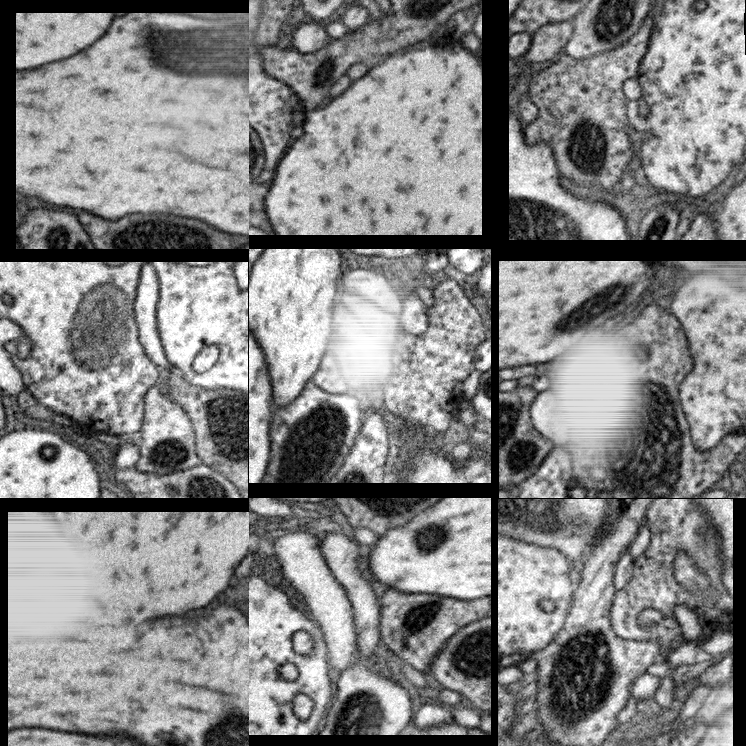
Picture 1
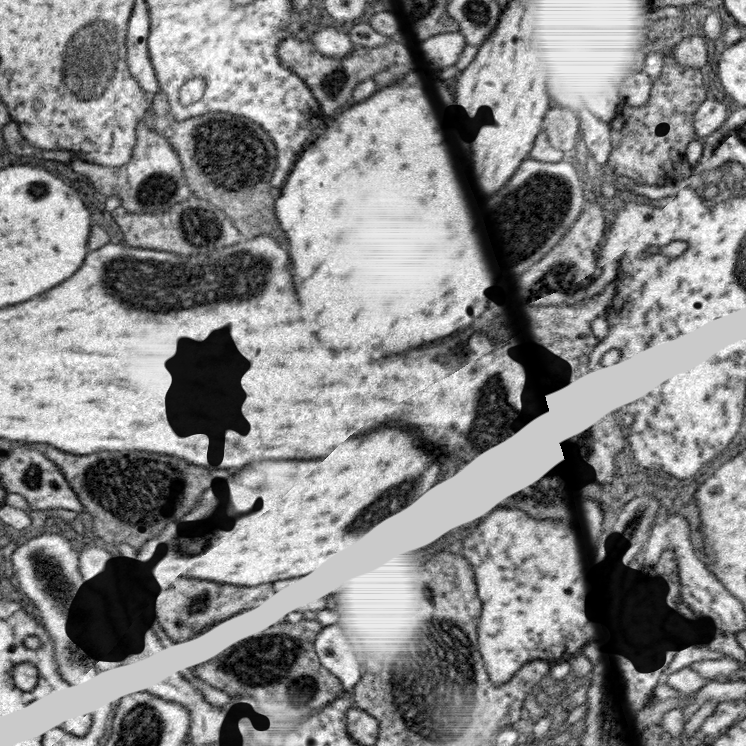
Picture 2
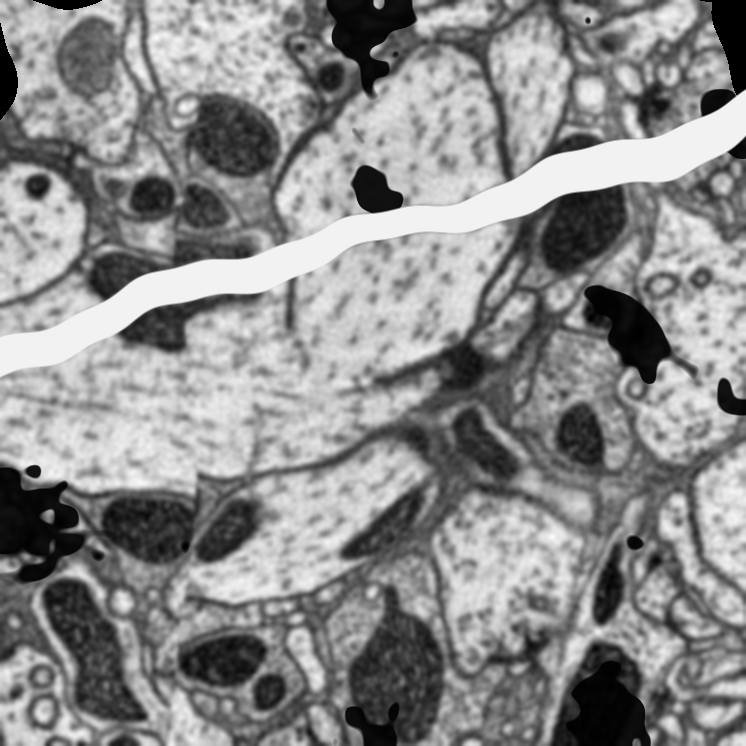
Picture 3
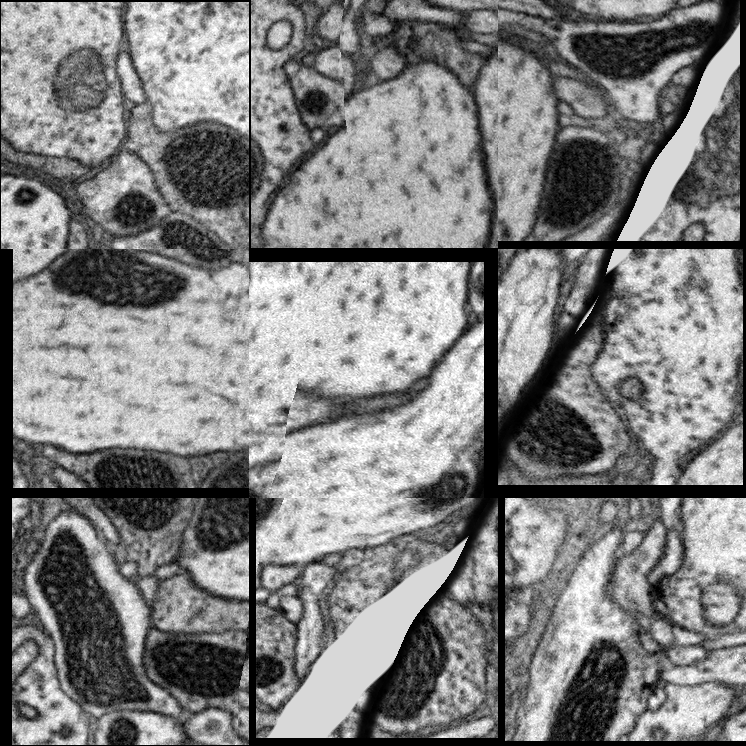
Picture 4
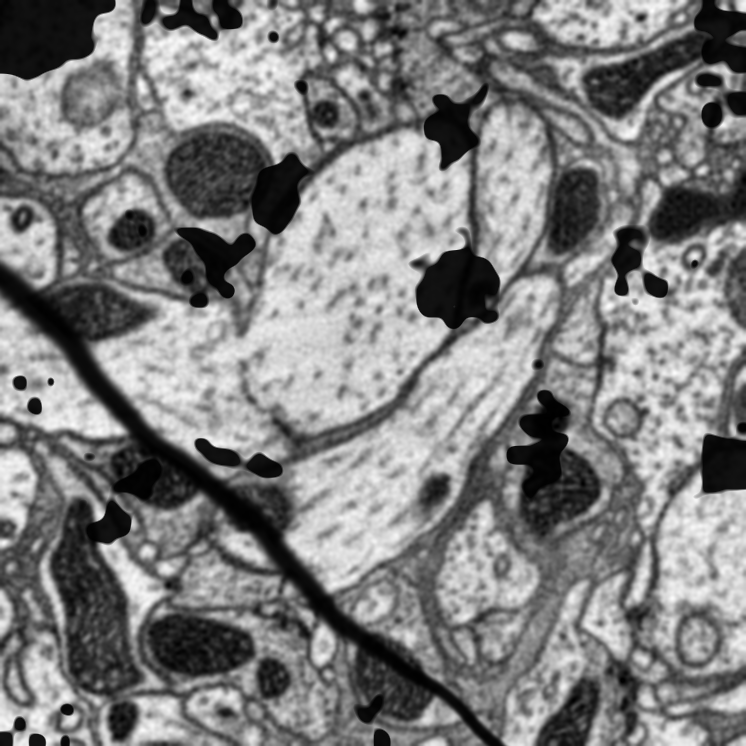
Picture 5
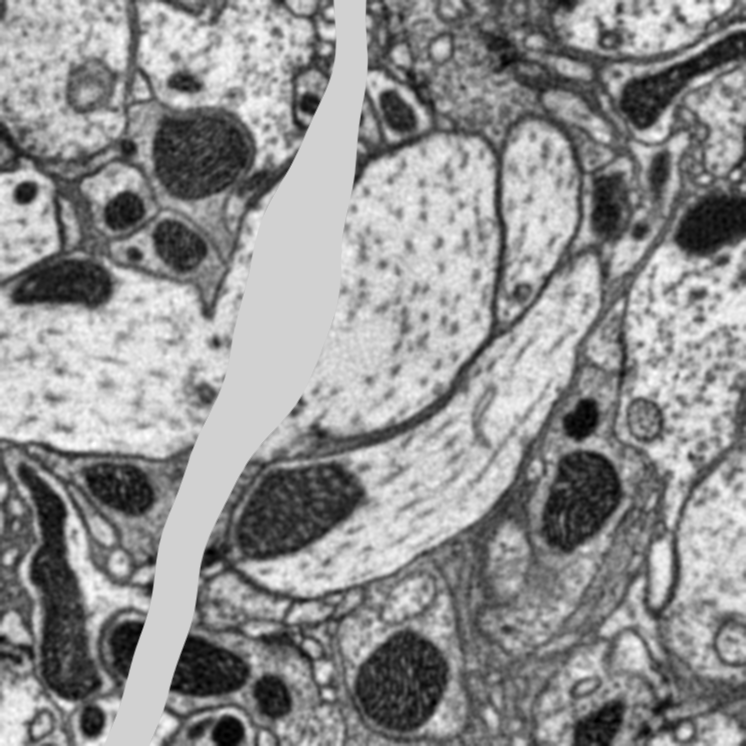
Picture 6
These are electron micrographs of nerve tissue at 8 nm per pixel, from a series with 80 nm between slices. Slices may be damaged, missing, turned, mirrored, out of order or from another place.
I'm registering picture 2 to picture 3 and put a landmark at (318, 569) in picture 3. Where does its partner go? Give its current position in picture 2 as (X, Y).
(335, 542)

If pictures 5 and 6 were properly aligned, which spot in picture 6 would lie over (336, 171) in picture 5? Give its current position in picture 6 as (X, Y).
(371, 171)

